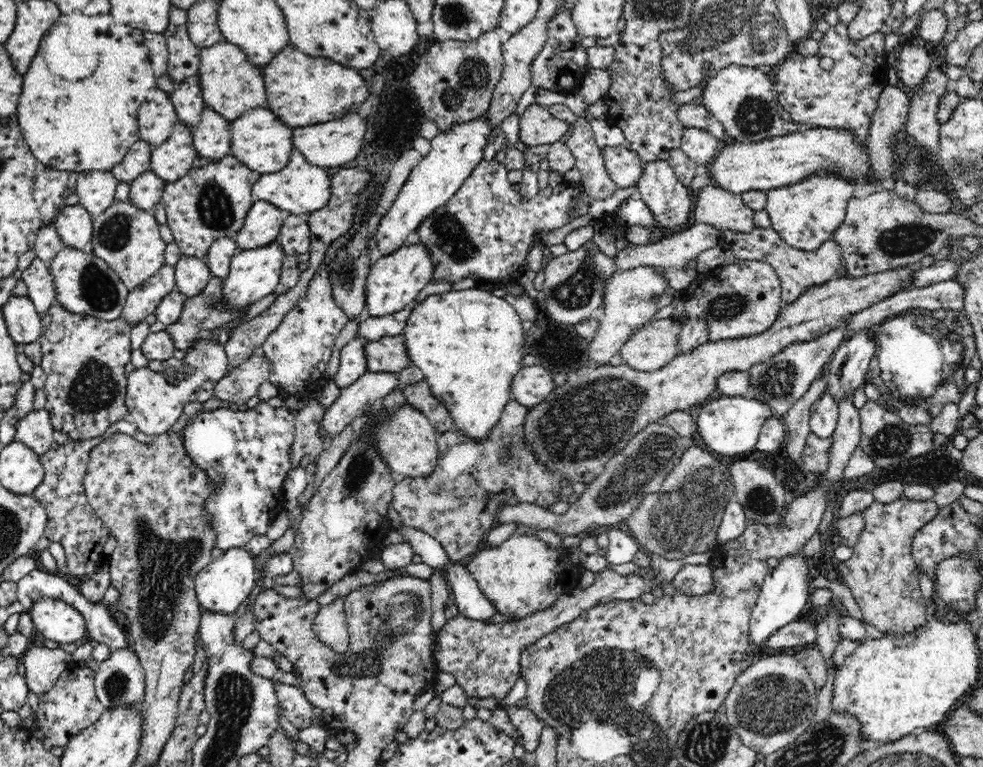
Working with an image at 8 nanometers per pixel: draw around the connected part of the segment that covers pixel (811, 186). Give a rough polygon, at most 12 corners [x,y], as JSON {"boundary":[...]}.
{"boundary":[[818,172],[765,191],[772,229],[816,250],[844,224],[857,182]]}

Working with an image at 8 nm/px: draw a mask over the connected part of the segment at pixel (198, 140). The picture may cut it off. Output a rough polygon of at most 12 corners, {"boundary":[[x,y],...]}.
{"boundary":[[205,108],[192,129],[200,158],[231,154],[231,122]]}

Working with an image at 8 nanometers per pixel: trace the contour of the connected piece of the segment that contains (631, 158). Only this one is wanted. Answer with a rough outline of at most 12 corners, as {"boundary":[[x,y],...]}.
{"boundary":[[623,145],[602,149],[606,170],[618,187],[640,180],[644,163]]}

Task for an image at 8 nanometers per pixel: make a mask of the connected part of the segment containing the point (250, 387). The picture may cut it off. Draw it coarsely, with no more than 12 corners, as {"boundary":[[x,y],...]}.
{"boundary":[[250,356],[214,384],[214,397],[232,407],[256,396],[270,362]]}

